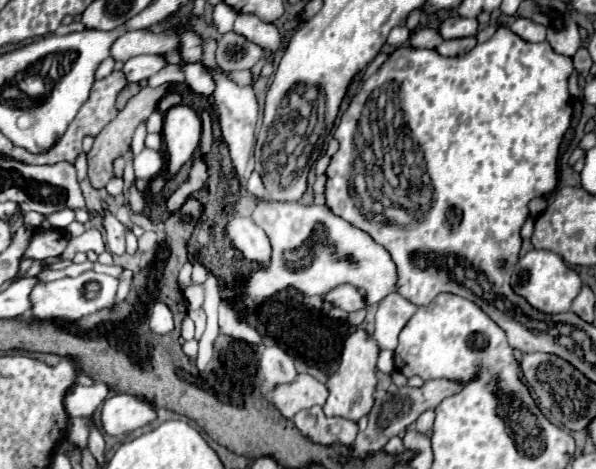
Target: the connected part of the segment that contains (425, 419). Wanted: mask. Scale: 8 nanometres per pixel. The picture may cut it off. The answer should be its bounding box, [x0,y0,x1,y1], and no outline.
[416,411,434,435]

